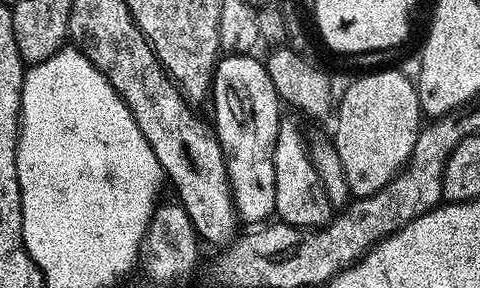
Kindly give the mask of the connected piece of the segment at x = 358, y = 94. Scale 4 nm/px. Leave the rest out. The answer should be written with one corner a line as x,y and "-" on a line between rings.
372,71
369,75
364,75
361,79
356,79
344,91
344,96
339,96
338,110
336,115
336,131
334,130
334,138
336,140
336,148
338,149
338,158
342,160
342,170
346,173
346,185
350,185
352,195
357,199
378,193
378,189
382,189
389,181
393,179
397,173
407,163
408,158
412,156
414,149
414,141
418,141
418,133
422,126
422,112
420,109
420,94
416,91
416,83
413,80
408,80
400,71

